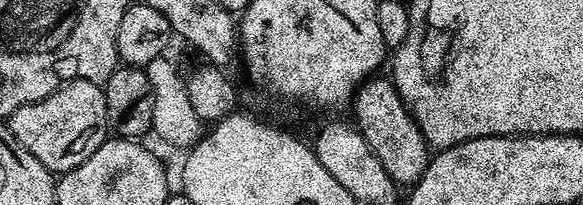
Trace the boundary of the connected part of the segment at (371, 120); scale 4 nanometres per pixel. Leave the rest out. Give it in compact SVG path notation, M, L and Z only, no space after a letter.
M371 76L359 86L352 103L352 122L364 140L368 140L368 148L376 152L376 160L384 164L384 172L388 172L388 176L392 176L399 187L410 188L420 180L420 176L424 176L424 168L428 168L432 150L420 132L414 115L398 95L393 81L389 77L382 77Z

